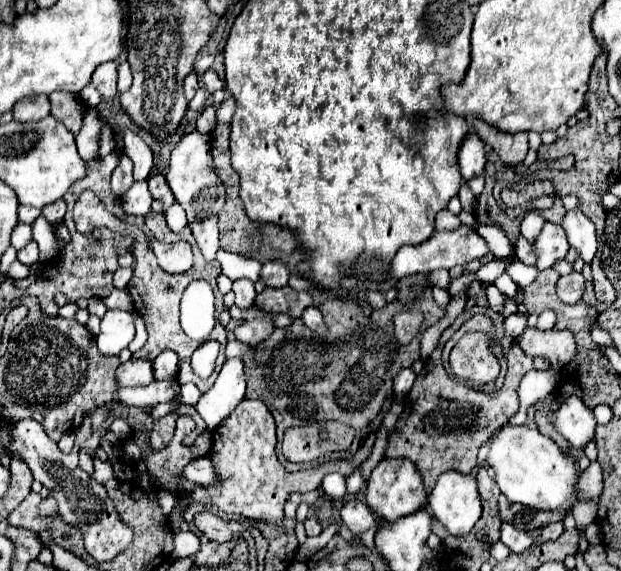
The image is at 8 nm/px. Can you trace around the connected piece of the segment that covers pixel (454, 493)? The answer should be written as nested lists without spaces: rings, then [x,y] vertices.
[[[445,472],[429,496],[433,516],[453,536],[465,536],[481,516],[481,496],[475,474]]]

